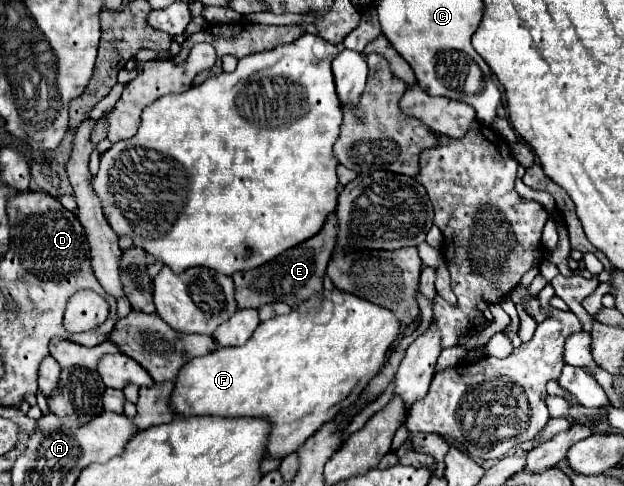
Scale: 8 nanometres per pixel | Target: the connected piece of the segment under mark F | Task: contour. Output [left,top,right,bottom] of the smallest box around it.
[172,291,400,459]

